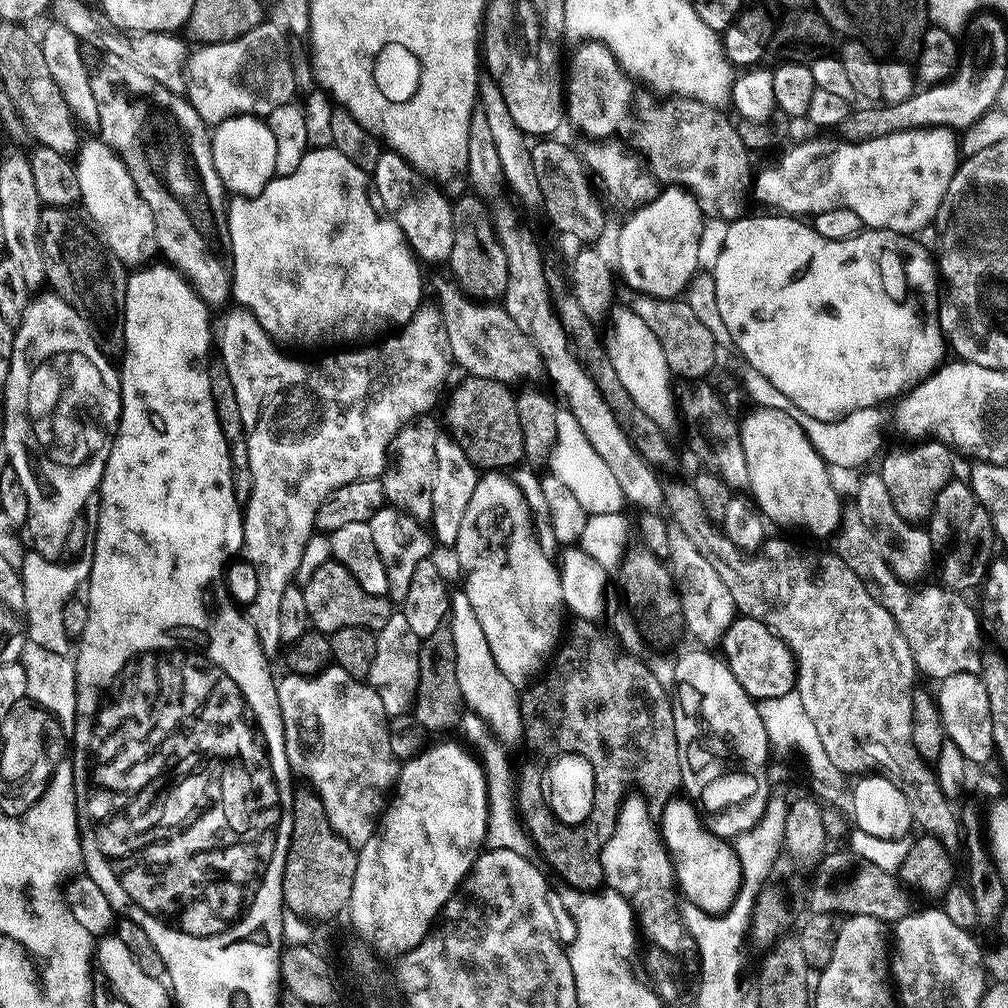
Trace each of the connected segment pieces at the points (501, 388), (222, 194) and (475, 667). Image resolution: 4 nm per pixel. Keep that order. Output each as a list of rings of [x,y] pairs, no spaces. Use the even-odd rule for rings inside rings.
[[[465,375],[463,379],[464,381],[449,394],[448,405],[444,408],[444,420],[448,423],[447,431],[452,440],[462,446],[462,454],[466,454],[466,458],[470,458],[470,462],[475,464],[477,469],[498,470],[506,467],[506,464],[519,465],[525,457],[522,425],[518,420],[518,406],[513,389],[490,378]]]
[[[105,51],[102,56],[94,59],[90,64],[88,74],[90,80],[90,91],[94,94],[94,102],[98,102],[98,136],[104,143],[109,144],[116,155],[120,157],[126,170],[130,174],[130,178],[134,180],[134,186],[142,202],[150,210],[150,214],[154,218],[154,226],[156,227],[156,246],[162,253],[163,259],[167,261],[171,267],[179,270],[180,273],[191,284],[192,289],[200,295],[200,299],[209,306],[215,304],[229,303],[232,294],[232,273],[230,271],[230,260],[226,253],[228,247],[228,209],[226,207],[226,189],[224,183],[218,178],[218,170],[214,170],[214,158],[212,157],[212,138],[209,129],[206,127],[203,118],[198,114],[198,110],[194,110],[192,103],[189,103],[183,95],[176,95],[166,86],[162,86],[157,82],[156,78],[145,72],[145,69],[138,66],[132,66],[123,56],[115,56],[114,53]]]
[[[456,590],[450,596],[450,627],[452,641],[456,651],[456,673],[458,686],[464,695],[464,703],[472,708],[492,727],[491,735],[505,746],[511,746],[515,740],[521,739],[524,727],[520,717],[521,693],[498,670],[498,662],[494,662],[494,654],[490,654],[490,645],[486,642],[486,634],[482,634],[482,622],[478,622],[478,614],[474,614],[474,606],[470,598],[462,590]]]

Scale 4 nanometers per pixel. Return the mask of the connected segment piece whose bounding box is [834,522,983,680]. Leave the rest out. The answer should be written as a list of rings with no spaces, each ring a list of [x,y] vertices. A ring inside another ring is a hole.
[[[852,522],[845,525],[846,536],[837,535],[834,545],[837,555],[845,558],[864,555],[864,562],[871,578],[876,582],[875,587],[879,592],[881,601],[885,604],[896,619],[901,634],[906,638],[910,646],[911,654],[914,656],[917,669],[934,680],[941,680],[958,673],[978,674],[982,668],[983,655],[978,652],[980,638],[982,640],[981,621],[977,609],[965,599],[963,593],[949,590],[943,585],[922,587],[915,598],[910,599],[909,585],[897,581],[890,567],[877,552],[864,544],[862,532],[863,526]],[[840,536],[840,537],[839,537]],[[908,603],[910,609],[902,605]]]

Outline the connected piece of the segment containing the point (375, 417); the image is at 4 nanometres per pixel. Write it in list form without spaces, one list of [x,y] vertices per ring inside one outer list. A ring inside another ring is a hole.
[[[239,306],[233,307],[233,312],[228,312],[224,316],[224,325],[219,325],[218,328],[218,352],[220,348],[220,356],[219,359],[226,366],[226,374],[230,374],[230,382],[234,385],[234,398],[238,398],[238,410],[242,414],[242,426],[244,427],[244,433],[246,434],[246,446],[248,447],[248,457],[250,458],[250,474],[252,475],[252,490],[247,493],[246,503],[242,508],[242,515],[244,518],[244,547],[242,549],[242,556],[245,561],[248,561],[253,565],[253,567],[257,570],[257,581],[260,584],[260,588],[257,590],[257,596],[254,598],[252,604],[247,605],[246,612],[252,621],[252,625],[254,626],[254,630],[258,634],[258,642],[262,646],[262,650],[267,654],[269,658],[275,657],[275,652],[282,648],[282,641],[280,635],[280,611],[278,610],[278,606],[282,602],[282,594],[286,591],[289,586],[293,583],[296,571],[298,570],[298,564],[302,559],[302,552],[306,549],[306,542],[308,539],[314,535],[317,531],[316,526],[316,515],[318,514],[318,510],[320,509],[320,505],[324,503],[325,500],[328,499],[329,496],[332,495],[334,490],[338,490],[342,486],[346,486],[350,482],[354,482],[355,480],[375,480],[377,478],[383,477],[389,463],[390,463],[390,449],[393,447],[394,441],[396,439],[396,435],[403,430],[406,425],[411,424],[421,418],[427,417],[429,415],[428,411],[431,410],[432,407],[436,404],[436,399],[440,396],[440,387],[444,384],[444,379],[448,376],[448,364],[450,365],[450,351],[448,349],[448,335],[444,332],[444,317],[442,315],[441,309],[439,307],[433,306],[433,308],[428,308],[428,306],[421,306],[421,308],[412,315],[412,321],[408,324],[405,324],[403,328],[399,329],[395,334],[389,335],[387,338],[381,339],[379,341],[380,348],[368,348],[372,346],[364,346],[361,352],[352,352],[356,350],[348,350],[344,357],[340,360],[340,372],[336,368],[327,368],[324,364],[303,364],[300,360],[291,360],[290,357],[287,356],[287,351],[281,350],[276,341],[269,338],[266,334],[266,330],[262,330],[262,326],[258,322],[258,318],[254,318],[254,314],[249,312],[248,309],[242,308]]]

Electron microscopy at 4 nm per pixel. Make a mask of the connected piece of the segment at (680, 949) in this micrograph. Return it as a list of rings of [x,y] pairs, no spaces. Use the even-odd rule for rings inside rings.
[[[629,795],[619,806],[616,818],[616,825],[605,842],[604,848],[600,852],[601,868],[604,871],[604,882],[609,889],[614,885],[624,884],[624,888],[634,888],[634,884],[640,884],[640,888],[654,888],[648,892],[656,892],[658,902],[650,902],[640,907],[639,911],[644,919],[644,926],[648,932],[648,940],[660,952],[665,952],[668,956],[688,956],[693,955],[694,945],[692,936],[685,928],[685,921],[677,915],[676,894],[678,881],[676,869],[672,863],[672,858],[668,848],[664,845],[661,836],[661,829],[657,821],[652,821],[652,816],[648,813],[647,799],[639,800],[638,797]],[[656,906],[666,908],[665,913],[658,912]]]

